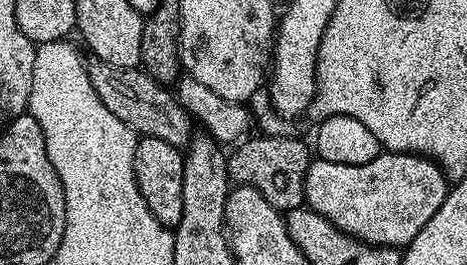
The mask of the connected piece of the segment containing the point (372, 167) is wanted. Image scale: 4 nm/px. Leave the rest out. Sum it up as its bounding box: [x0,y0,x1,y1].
[305,152,448,248]

